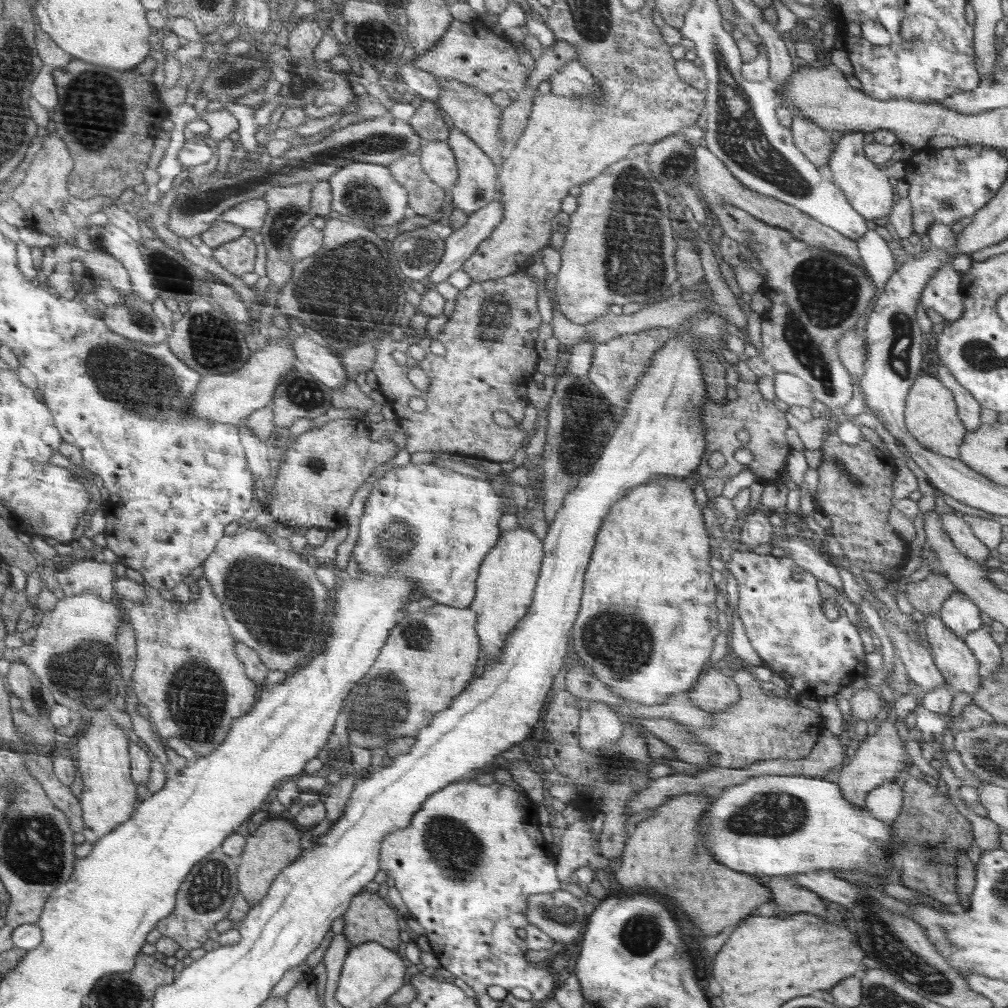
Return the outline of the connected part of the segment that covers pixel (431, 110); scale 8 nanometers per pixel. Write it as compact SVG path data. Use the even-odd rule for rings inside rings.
M423 99L420 108L414 112L408 124L423 141L447 141L449 138L449 128L435 101Z

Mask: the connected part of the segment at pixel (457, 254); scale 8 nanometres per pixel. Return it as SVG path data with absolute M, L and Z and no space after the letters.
M497 192L492 203L467 216L465 223L444 240L444 255L424 286L436 286L448 281L452 272L460 270L476 248L491 235L503 217L503 204L499 196L502 195Z

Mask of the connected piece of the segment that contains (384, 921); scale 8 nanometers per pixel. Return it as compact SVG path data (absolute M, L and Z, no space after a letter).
M361 891L343 915L343 935L352 946L370 941L395 948L400 944L396 912L380 898L380 893Z

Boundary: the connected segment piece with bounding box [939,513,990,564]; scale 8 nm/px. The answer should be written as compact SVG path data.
M939 514L942 526L949 533L949 537L962 553L974 562L986 564L990 549L972 532L968 522L954 516L954 514Z

